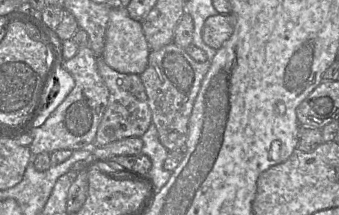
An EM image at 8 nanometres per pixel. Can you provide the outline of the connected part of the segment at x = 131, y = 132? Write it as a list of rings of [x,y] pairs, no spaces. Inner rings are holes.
[[[97,57],[97,70],[108,88],[107,107],[97,129],[94,146],[103,147],[128,137],[140,137],[152,124],[152,114],[145,87],[138,74],[124,74],[107,65],[103,57]]]

